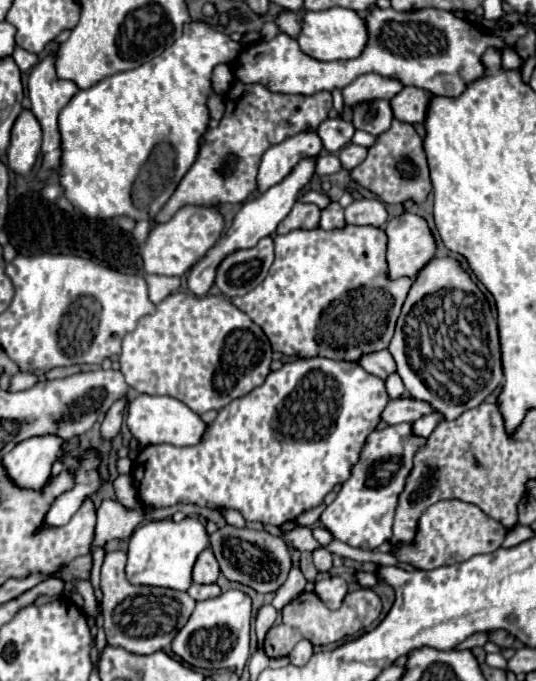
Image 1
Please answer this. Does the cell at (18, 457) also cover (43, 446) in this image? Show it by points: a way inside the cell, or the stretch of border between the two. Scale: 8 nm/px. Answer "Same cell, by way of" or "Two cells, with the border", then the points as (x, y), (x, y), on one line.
Same cell, by way of (23, 458)

